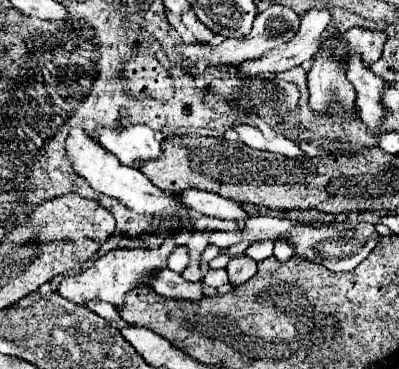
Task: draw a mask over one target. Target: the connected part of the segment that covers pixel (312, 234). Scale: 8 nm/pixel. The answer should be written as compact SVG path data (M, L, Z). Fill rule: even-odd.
M330 223L322 225L320 229L298 227L298 229L288 231L286 237L292 241L292 245L296 247L294 251L300 257L306 257L306 259L312 259L316 263L322 263L330 271L352 271L358 263L362 263L368 257L368 253L380 241L380 235L376 233L374 225L370 225L370 223L360 223L356 229L350 229L350 231L336 231L334 227L330 227Z

